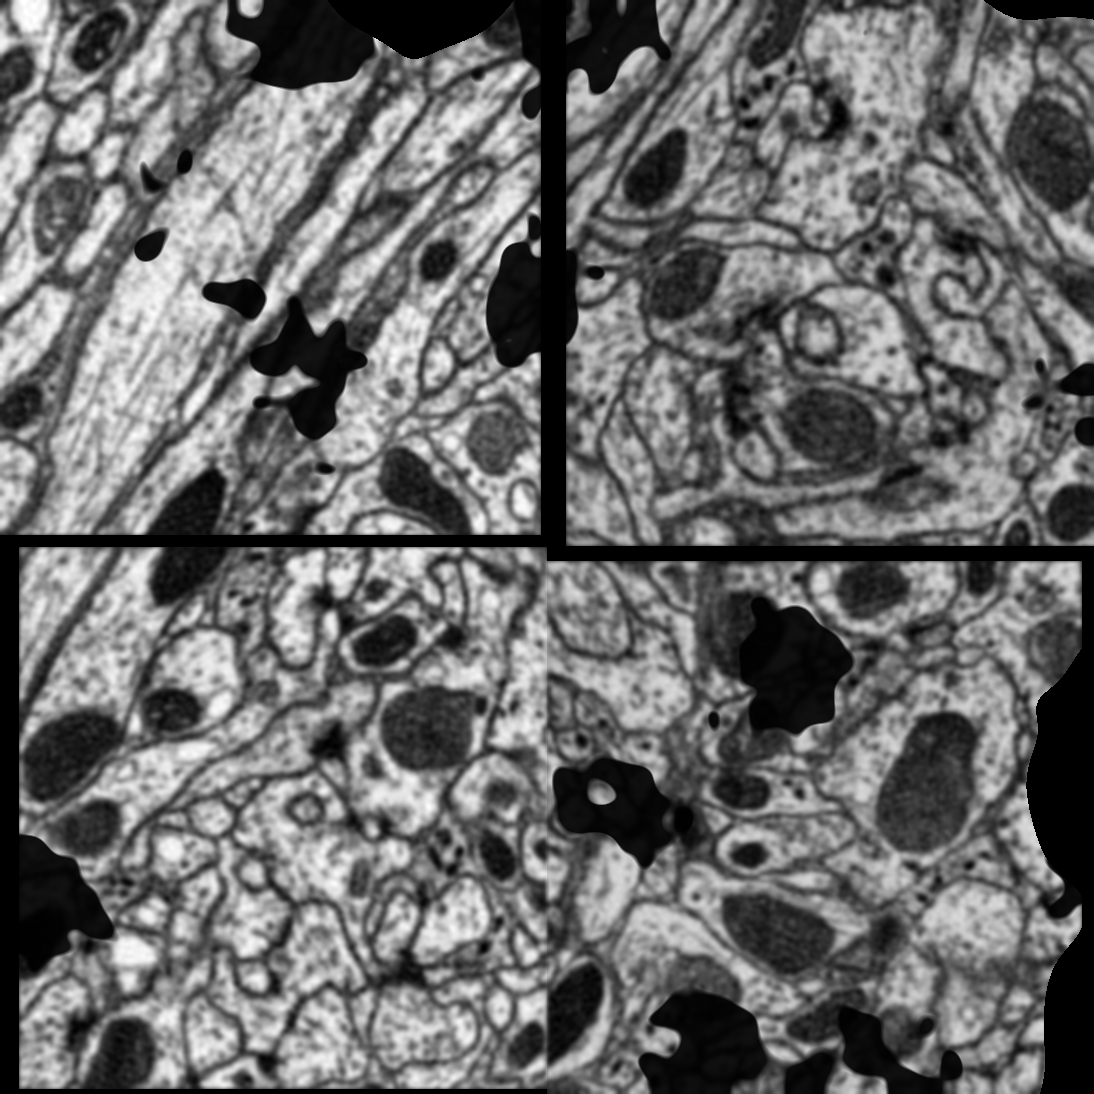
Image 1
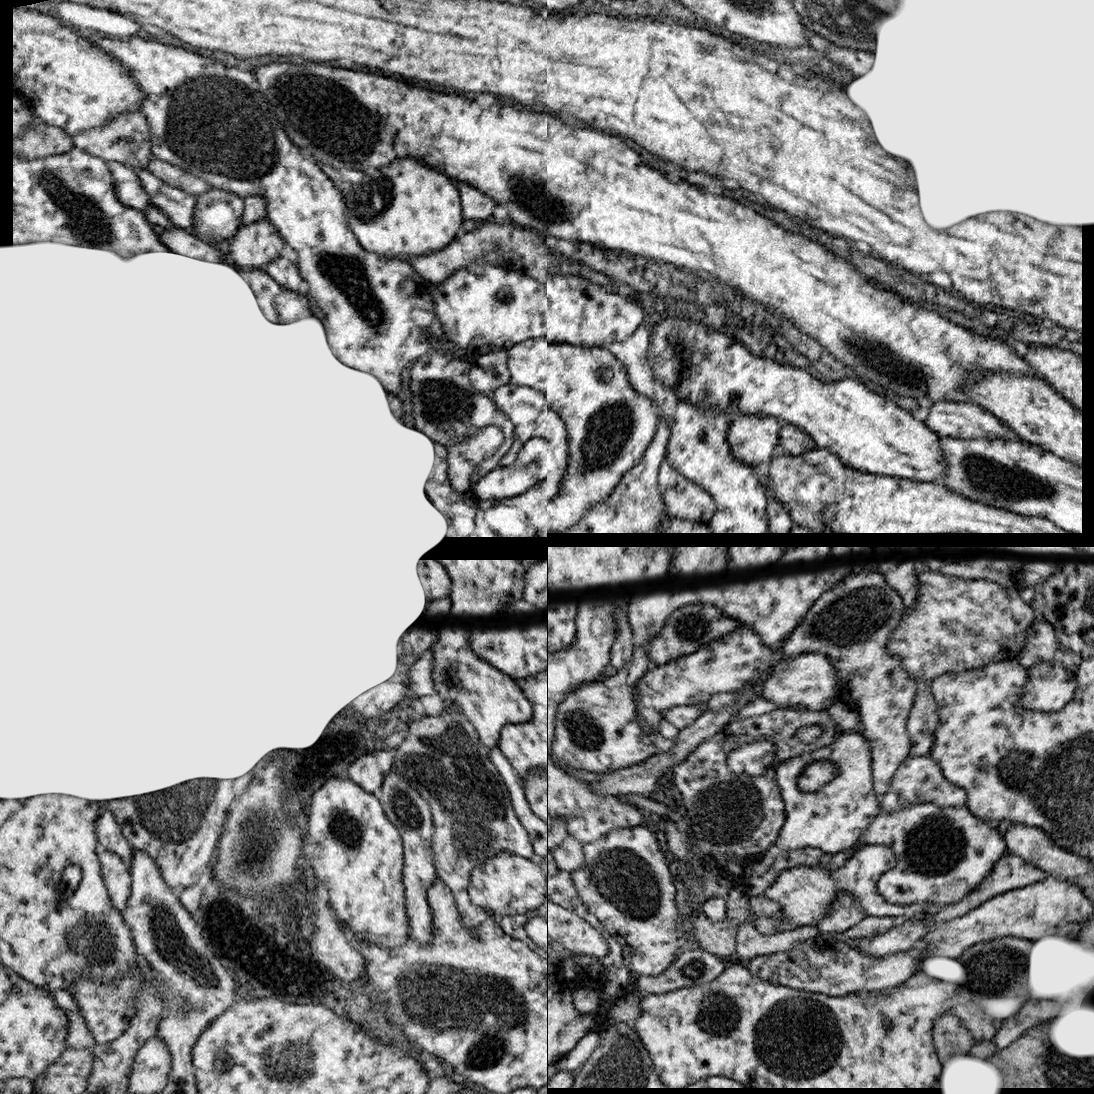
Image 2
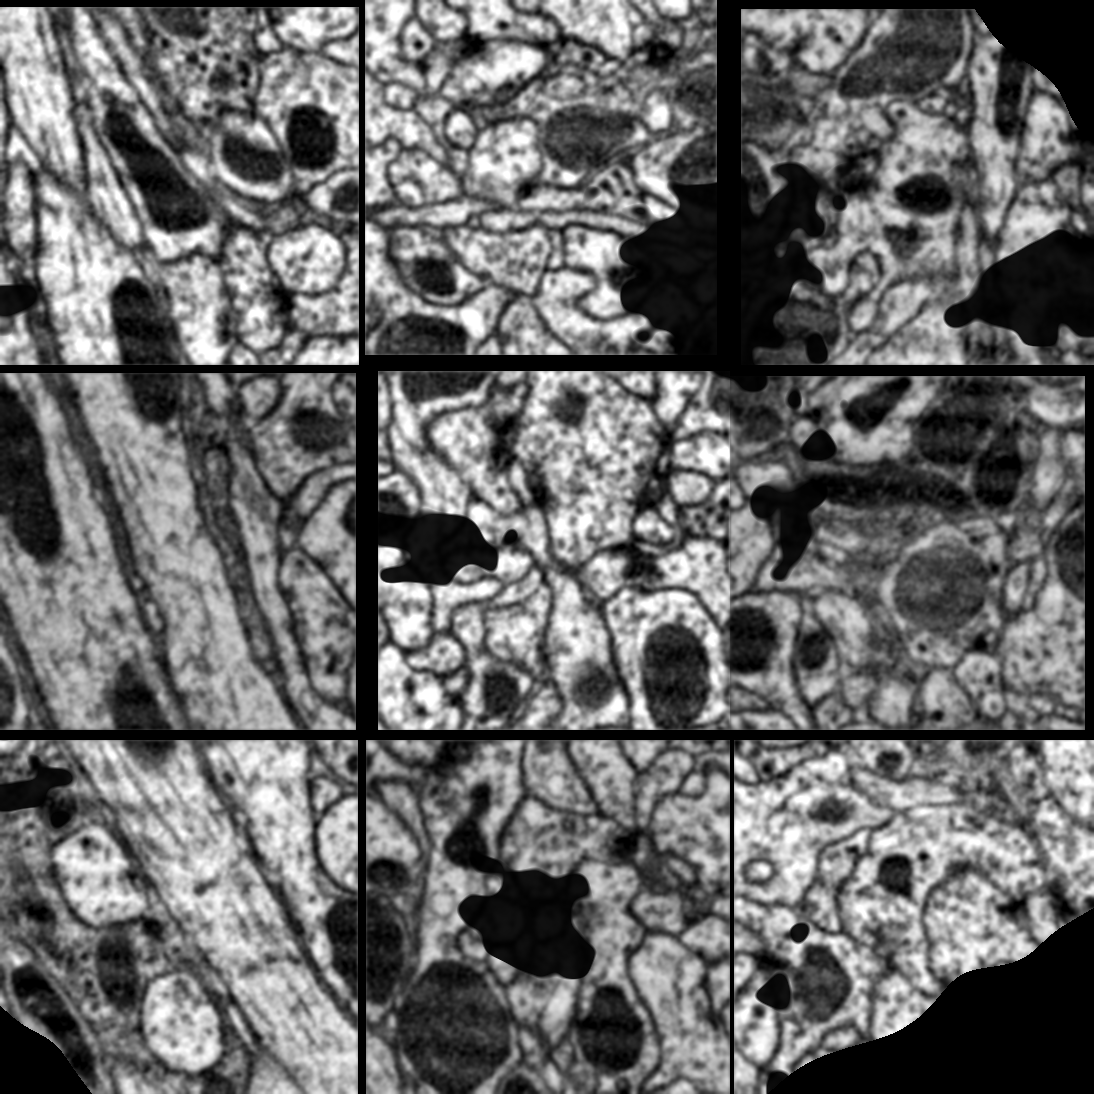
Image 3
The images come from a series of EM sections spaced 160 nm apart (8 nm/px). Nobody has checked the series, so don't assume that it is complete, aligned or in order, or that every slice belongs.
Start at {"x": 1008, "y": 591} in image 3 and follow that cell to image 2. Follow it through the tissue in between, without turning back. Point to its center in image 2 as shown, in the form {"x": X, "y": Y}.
{"x": 109, "y": 837}

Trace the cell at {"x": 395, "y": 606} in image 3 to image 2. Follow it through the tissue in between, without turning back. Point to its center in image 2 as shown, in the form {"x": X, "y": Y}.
{"x": 607, "y": 432}

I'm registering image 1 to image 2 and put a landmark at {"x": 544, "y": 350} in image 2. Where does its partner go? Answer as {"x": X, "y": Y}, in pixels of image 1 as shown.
{"x": 342, "y": 551}

